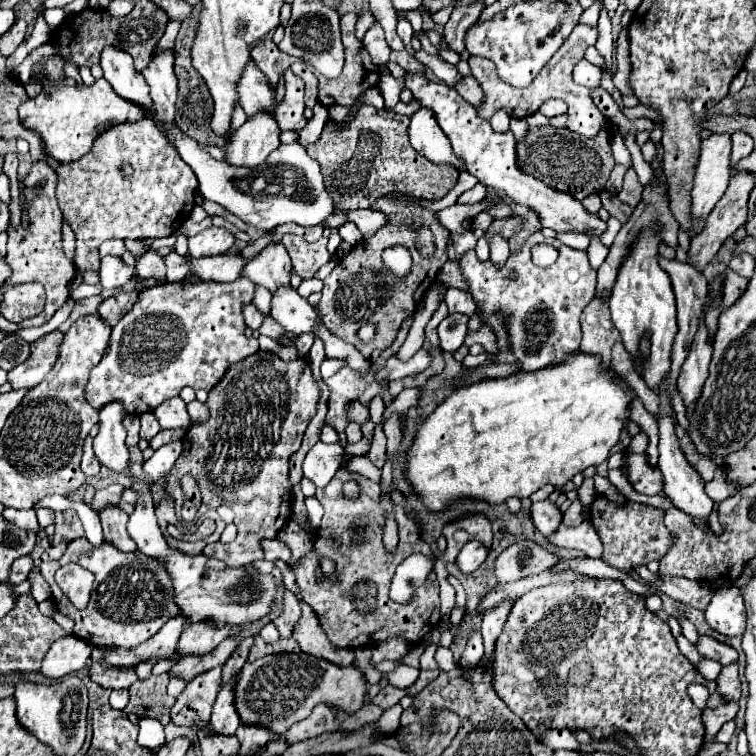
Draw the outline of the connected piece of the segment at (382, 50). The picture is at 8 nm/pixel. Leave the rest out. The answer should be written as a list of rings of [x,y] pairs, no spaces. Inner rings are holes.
[[[375,23],[375,25],[365,33],[363,45],[365,45],[367,53],[371,55],[371,61],[373,61],[377,67],[381,67],[381,65],[385,65],[385,63],[389,61],[391,49],[389,49],[389,45],[387,45],[387,41],[385,41],[385,33],[383,33],[383,29],[381,29],[379,23]]]

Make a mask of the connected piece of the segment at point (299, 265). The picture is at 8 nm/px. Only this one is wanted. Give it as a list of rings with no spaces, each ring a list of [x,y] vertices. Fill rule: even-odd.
[[[285,235],[283,245],[291,257],[292,266],[302,279],[313,278],[314,274],[329,261],[327,237],[321,237],[317,243],[307,243],[297,235]]]

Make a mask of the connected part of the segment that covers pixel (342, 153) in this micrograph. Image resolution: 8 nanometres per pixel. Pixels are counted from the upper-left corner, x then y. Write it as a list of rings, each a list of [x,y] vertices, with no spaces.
[[[365,105],[357,111],[351,125],[347,125],[341,131],[335,131],[335,123],[327,123],[321,133],[321,139],[315,145],[307,147],[309,157],[315,159],[323,169],[327,189],[335,191],[335,205],[339,205],[339,213],[347,213],[351,209],[367,209],[373,201],[377,201],[377,197],[383,197],[387,193],[403,193],[409,197],[437,201],[437,199],[443,199],[455,187],[459,179],[459,171],[455,167],[435,165],[427,161],[423,155],[415,153],[415,149],[411,149],[409,137],[407,137],[409,121],[411,119],[407,115],[399,115],[385,109],[379,111],[375,107]]]

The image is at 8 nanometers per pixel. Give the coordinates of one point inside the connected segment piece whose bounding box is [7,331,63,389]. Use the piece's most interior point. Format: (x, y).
(28, 374)

